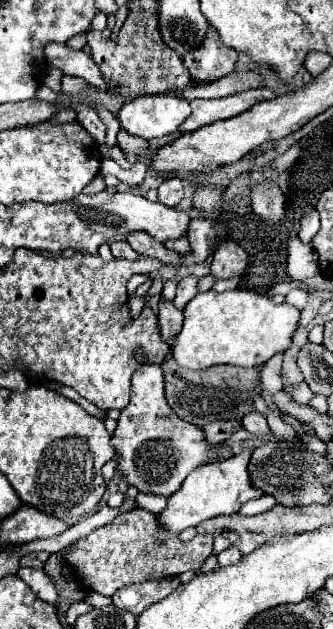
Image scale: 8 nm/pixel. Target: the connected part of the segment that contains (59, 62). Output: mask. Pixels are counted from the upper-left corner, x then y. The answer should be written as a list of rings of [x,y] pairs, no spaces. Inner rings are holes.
[[[47,44],[45,60],[51,68],[59,68],[63,74],[69,74],[69,76],[79,76],[89,84],[105,90],[105,80],[97,64],[83,50],[73,50],[65,44]]]

